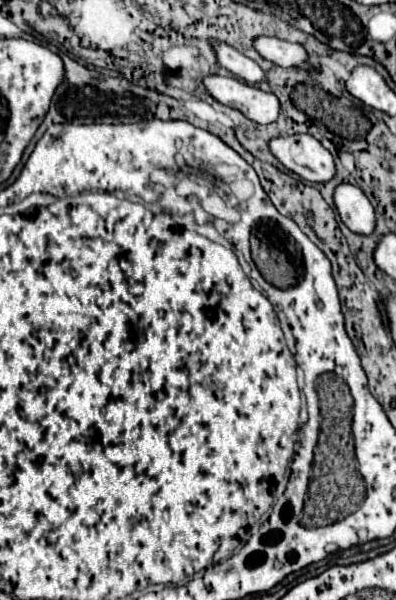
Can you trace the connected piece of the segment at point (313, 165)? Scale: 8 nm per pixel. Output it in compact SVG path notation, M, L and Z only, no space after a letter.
M310 134L276 136L268 142L270 152L300 178L308 182L328 182L334 176L332 154Z

